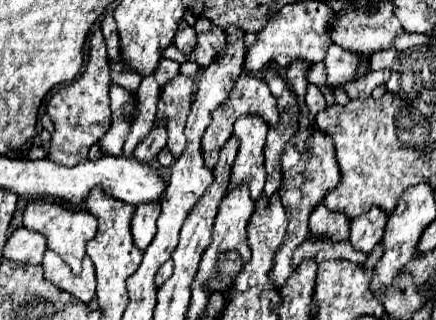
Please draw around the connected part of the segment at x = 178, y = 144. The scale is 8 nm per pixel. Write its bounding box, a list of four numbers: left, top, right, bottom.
[156,74,192,158]

